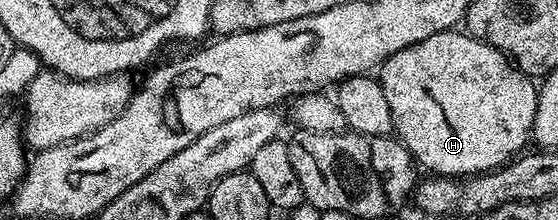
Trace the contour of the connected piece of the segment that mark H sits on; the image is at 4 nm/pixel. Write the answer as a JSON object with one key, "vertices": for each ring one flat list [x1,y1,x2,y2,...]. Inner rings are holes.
{"vertices":[[464,31,436,32,431,34,431,38,423,38,423,42,415,42,403,50,399,50,394,56,387,57,385,63,380,65,379,79,383,90,383,98,387,102,387,110,391,110,391,122,393,123,393,132,396,139,404,144,406,150,413,155,414,161,422,169,424,169,423,167,426,168,426,173,450,178,468,178,483,172,492,172,494,168,509,163,524,149,521,147,525,143,530,143,533,123,535,122,535,110,537,109,538,85,495,46,491,46,482,40,476,40,474,36,470,36]]}

